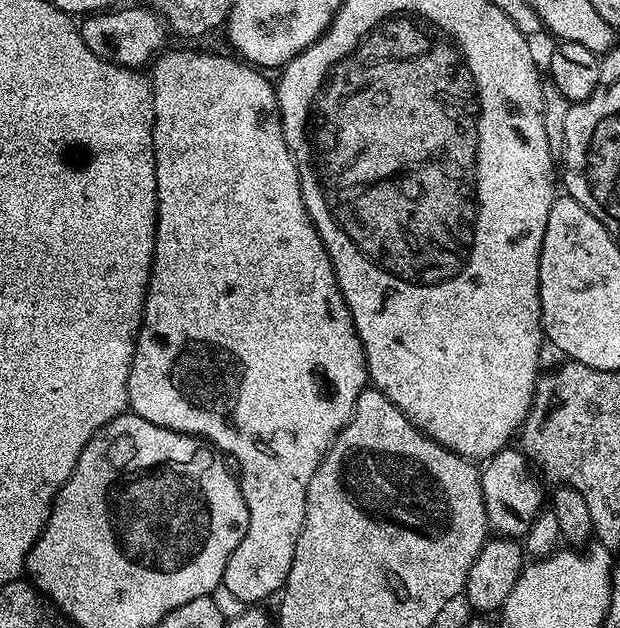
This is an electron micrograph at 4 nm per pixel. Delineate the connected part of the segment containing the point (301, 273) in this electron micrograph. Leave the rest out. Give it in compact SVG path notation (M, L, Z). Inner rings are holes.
M169 48L157 54L151 62L155 108L153 155L157 181L157 239L153 249L153 270L149 274L149 291L145 294L145 314L141 317L141 331L137 334L137 347L131 360L127 392L129 410L143 416L143 420L159 424L159 428L191 434L224 452L235 466L237 461L241 491L249 513L249 530L227 562L223 586L245 604L261 604L264 598L271 597L273 593L276 595L284 587L291 572L297 541L305 526L305 501L311 476L315 476L325 453L342 428L349 423L359 396L367 388L369 369L365 367L365 353L353 317L337 283L327 248L314 228L309 213L305 211L297 165L281 131L274 83L268 82L261 75L264 73L258 69L233 58L227 58L223 54L208 54L205 50Z

